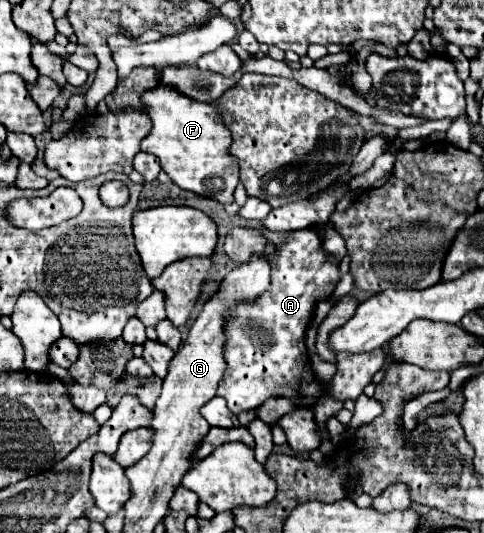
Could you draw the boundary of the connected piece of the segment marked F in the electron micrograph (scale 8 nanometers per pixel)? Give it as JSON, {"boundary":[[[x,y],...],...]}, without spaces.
{"boundary":[[[162,85],[148,89],[140,95],[144,113],[152,121],[152,131],[142,141],[142,151],[152,153],[160,159],[162,169],[172,177],[172,181],[188,191],[204,197],[212,197],[218,203],[232,203],[234,189],[238,185],[238,159],[228,153],[230,133],[226,125],[216,117],[216,109],[208,103],[192,101],[184,97],[172,85]]]}

